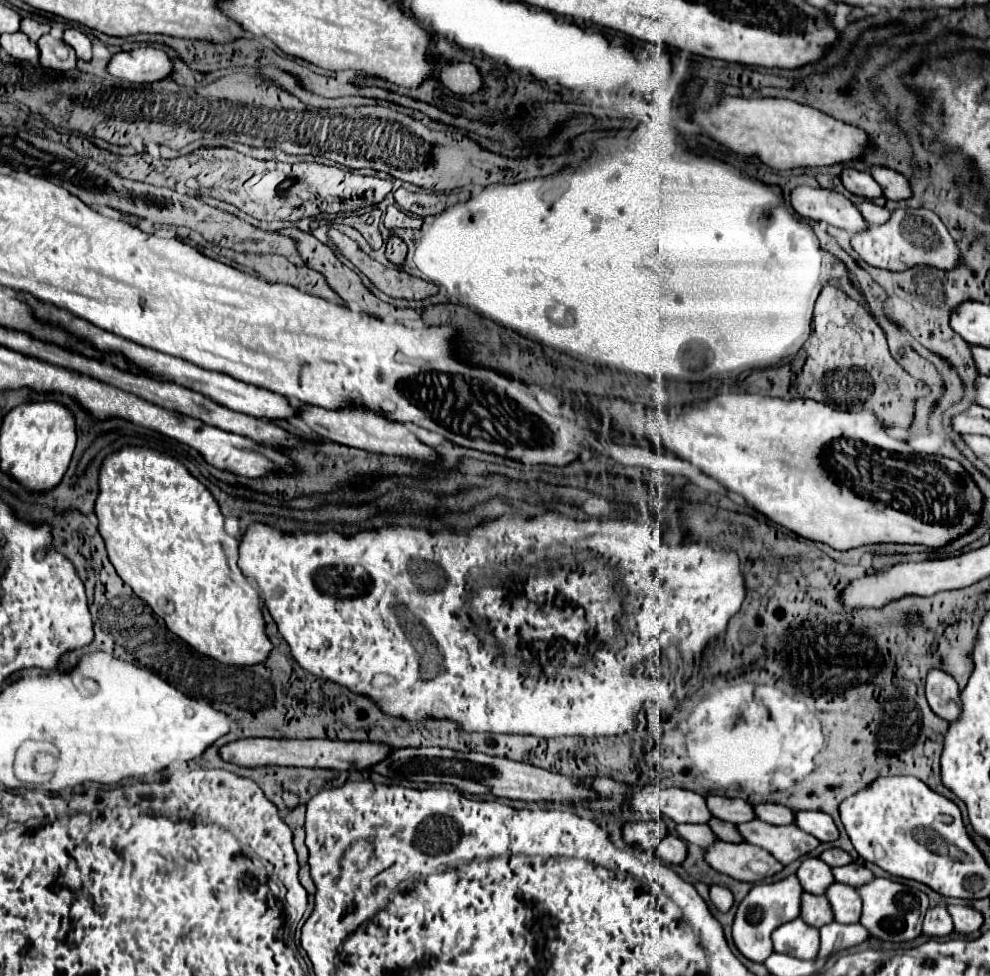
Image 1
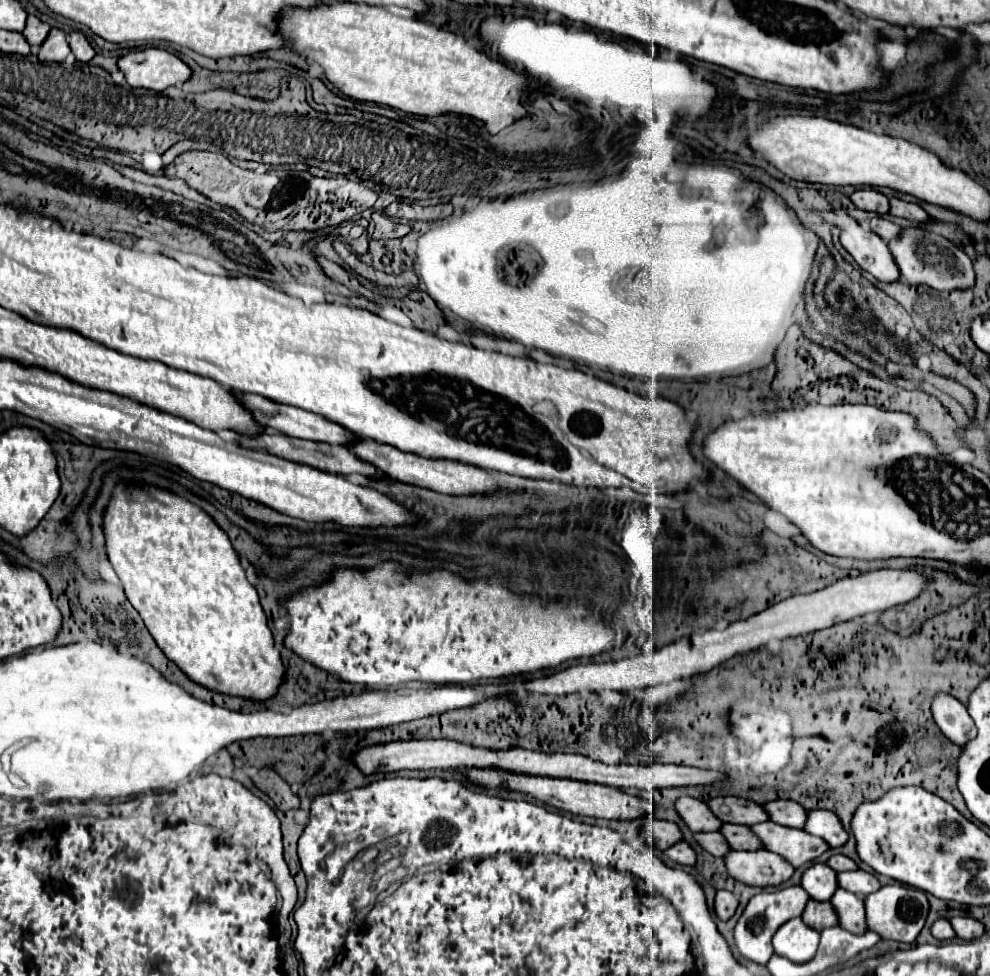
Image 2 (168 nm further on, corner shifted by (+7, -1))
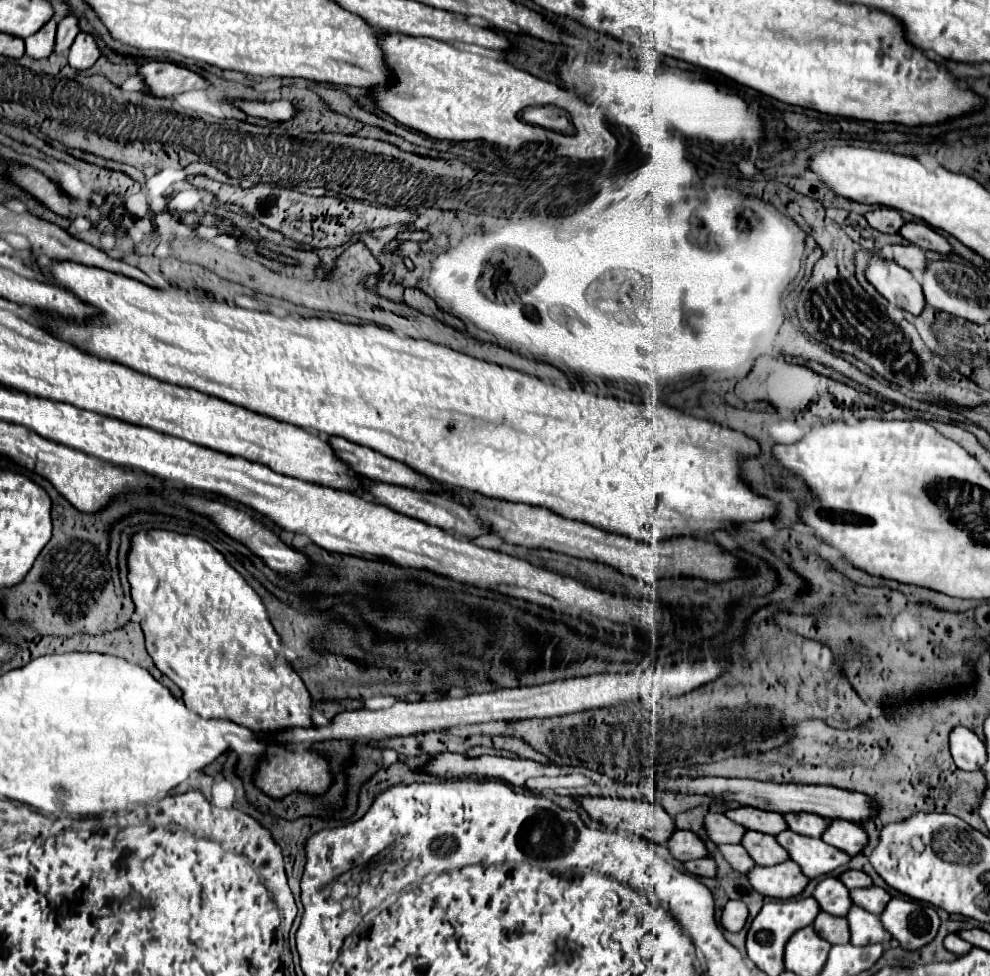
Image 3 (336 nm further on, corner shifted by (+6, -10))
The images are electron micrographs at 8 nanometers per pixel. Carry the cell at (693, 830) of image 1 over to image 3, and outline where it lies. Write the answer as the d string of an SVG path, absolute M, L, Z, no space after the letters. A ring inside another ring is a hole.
M720 845L720 851L724 859L732 865L732 869L740 873L748 873L752 867L756 867L756 861L748 855L748 851L742 845Z

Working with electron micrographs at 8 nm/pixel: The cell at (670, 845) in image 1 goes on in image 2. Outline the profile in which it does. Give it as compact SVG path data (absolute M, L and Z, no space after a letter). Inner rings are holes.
M679 840L675 846L669 846L665 850L665 856L677 864L683 864L683 866L693 866L695 864L695 852L691 850L691 846L683 840Z

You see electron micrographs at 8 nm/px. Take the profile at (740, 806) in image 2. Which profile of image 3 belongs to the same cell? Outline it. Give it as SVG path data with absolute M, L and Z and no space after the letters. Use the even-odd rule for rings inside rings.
M738 807L726 811L728 819L734 819L736 823L744 825L746 829L768 833L768 835L778 835L780 831L786 831L788 825L784 823L784 817L774 811L762 811L756 807Z

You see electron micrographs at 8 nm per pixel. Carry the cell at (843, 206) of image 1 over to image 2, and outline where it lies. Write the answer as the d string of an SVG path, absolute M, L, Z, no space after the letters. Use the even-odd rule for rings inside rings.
M813 210L821 214L821 218L841 230L841 244L853 256L853 260L873 274L881 282L895 282L899 280L899 270L893 262L893 256L887 248L887 242L873 232L865 232L859 222L855 222L847 212L839 210Z

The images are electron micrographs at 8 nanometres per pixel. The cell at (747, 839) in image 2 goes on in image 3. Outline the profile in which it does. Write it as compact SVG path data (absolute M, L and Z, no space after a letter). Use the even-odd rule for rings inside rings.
M746 831L744 839L742 839L742 847L750 853L750 857L758 865L778 865L778 863L784 863L790 859L788 851L784 851L784 847L780 847L780 843L776 843L774 835Z

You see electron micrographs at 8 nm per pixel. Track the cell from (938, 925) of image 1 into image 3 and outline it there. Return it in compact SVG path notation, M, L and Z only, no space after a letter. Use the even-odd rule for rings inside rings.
M948 935L946 939L944 939L944 947L950 951L950 953L954 953L954 955L958 955L958 957L962 957L962 955L966 955L970 949L972 949L972 945L968 943L968 941L964 941L964 939L960 939L958 935Z

